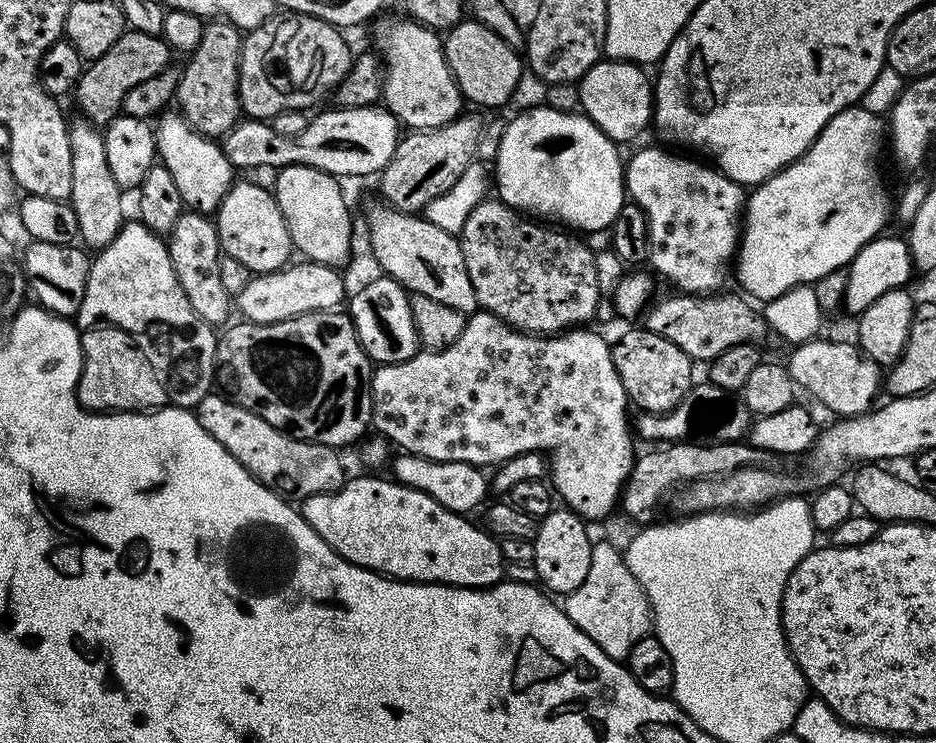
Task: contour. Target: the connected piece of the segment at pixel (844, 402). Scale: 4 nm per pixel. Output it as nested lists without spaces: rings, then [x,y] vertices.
[[[815,338],[795,345],[786,359],[788,373],[797,389],[804,391],[805,388],[818,403],[837,412],[837,417],[863,416],[877,403],[876,395],[880,388],[882,392],[881,365],[875,364],[855,343],[843,344],[840,340],[822,339]]]

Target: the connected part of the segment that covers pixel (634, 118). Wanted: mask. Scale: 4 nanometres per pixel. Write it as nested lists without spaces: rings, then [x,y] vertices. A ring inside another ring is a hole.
[[[601,60],[579,80],[576,95],[583,115],[592,120],[618,144],[634,139],[654,116],[654,88],[651,79],[631,61]]]

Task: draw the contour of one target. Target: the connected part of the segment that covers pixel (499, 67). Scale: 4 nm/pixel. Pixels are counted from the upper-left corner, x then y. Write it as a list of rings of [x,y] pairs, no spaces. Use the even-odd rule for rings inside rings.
[[[465,18],[443,37],[442,43],[444,57],[448,59],[452,77],[456,79],[456,85],[460,87],[460,95],[464,97],[465,101],[472,103],[473,100],[474,103],[481,104],[484,108],[496,108],[499,104],[506,103],[515,94],[516,87],[520,84],[522,56],[517,49],[506,46],[506,42],[502,42],[502,38],[498,38],[498,34],[494,34],[494,30],[476,23],[471,18]]]

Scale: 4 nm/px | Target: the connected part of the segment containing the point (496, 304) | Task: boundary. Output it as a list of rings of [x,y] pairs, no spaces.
[[[485,198],[470,210],[458,239],[477,305],[504,320],[511,328],[531,332],[533,336],[554,336],[558,332],[587,325],[588,319],[595,317],[601,297],[598,271],[595,269],[597,253],[588,249],[579,235],[537,222],[498,198]]]

